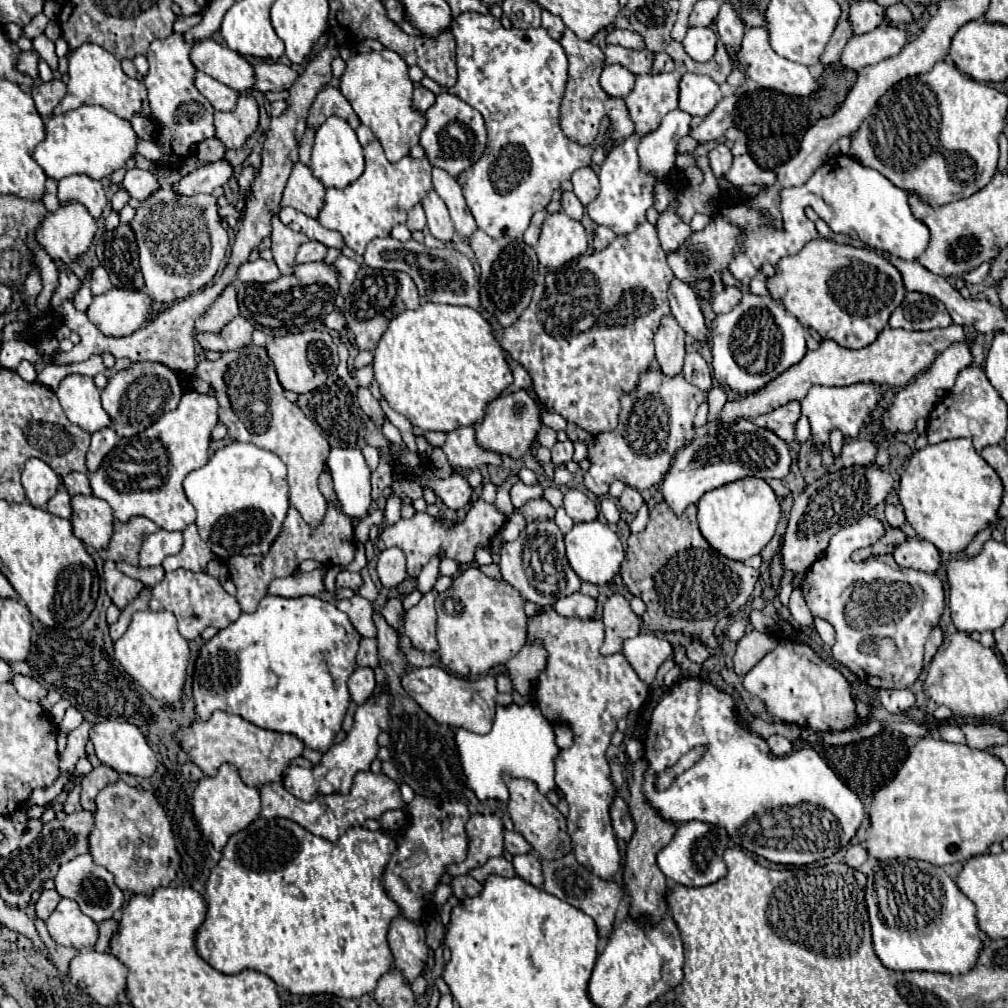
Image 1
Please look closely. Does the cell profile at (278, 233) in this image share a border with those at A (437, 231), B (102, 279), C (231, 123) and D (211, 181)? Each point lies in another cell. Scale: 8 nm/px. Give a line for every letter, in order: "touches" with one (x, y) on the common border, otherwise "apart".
A: apart
B: apart
C: apart
D: apart

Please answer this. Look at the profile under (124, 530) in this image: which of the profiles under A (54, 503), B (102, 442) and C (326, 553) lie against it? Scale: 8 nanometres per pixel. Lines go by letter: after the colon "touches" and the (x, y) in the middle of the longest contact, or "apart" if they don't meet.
A: apart
B: apart
C: apart

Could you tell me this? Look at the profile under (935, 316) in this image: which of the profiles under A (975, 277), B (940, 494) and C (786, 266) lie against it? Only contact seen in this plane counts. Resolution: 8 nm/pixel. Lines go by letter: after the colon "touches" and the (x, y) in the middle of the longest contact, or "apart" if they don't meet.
A: apart
B: apart
C: touches (896, 308)

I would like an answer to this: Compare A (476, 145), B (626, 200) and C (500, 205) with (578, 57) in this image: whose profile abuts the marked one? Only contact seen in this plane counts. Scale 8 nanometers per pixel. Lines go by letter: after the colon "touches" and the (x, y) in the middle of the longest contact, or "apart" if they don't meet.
A: apart
B: touches (624, 139)
C: touches (562, 101)

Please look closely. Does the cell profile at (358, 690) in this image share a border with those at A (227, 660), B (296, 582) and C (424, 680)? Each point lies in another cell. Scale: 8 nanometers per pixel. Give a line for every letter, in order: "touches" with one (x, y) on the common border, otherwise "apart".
A: touches (347, 686)
B: apart
C: apart

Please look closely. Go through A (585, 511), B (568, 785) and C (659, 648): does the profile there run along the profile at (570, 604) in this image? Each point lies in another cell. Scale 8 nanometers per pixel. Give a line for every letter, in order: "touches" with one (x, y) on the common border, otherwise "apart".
A: apart
B: touches (569, 616)
C: apart

